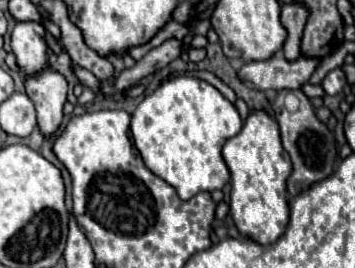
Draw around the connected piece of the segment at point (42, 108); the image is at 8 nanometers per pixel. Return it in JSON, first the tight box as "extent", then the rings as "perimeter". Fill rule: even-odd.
{"extent":[26,68,66,138],"perimeter":[[[46,68],[38,76],[26,76],[26,94],[36,106],[38,128],[44,138],[50,138],[62,124],[62,106],[66,102],[66,80],[60,72]]]}

